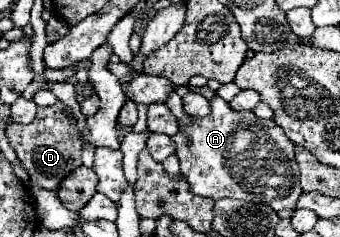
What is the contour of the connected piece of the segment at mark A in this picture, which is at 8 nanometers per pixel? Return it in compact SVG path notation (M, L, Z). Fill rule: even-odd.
M214 95L212 113L206 117L194 119L192 129L180 127L180 133L172 137L176 143L176 155L180 157L180 171L190 183L190 191L202 197L230 197L252 203L264 203L274 211L296 209L296 201L302 195L300 187L300 169L294 159L294 143L282 133L282 127L274 119L260 119L252 111L234 111L222 97ZM180 135L186 137L186 143L180 141Z

